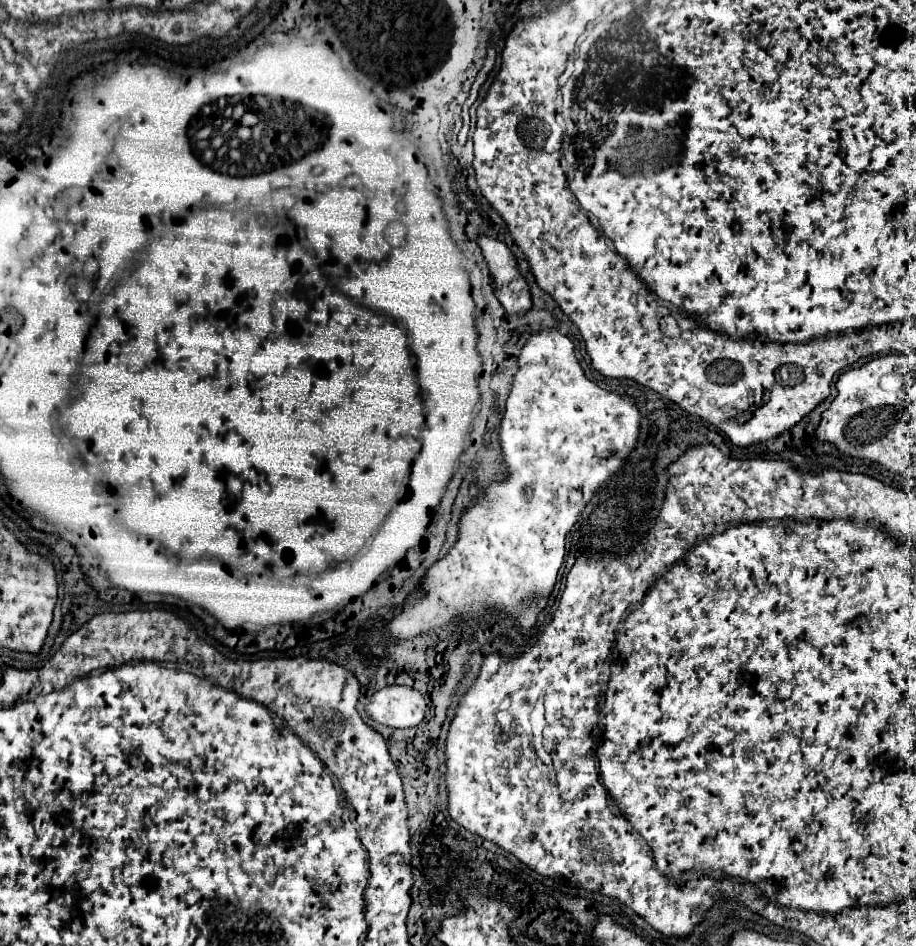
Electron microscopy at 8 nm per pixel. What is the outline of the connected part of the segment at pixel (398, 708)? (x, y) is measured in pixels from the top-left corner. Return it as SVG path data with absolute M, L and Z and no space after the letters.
M384 687L376 691L366 705L366 713L372 721L390 725L396 729L416 727L424 719L426 701L422 693L410 687Z

